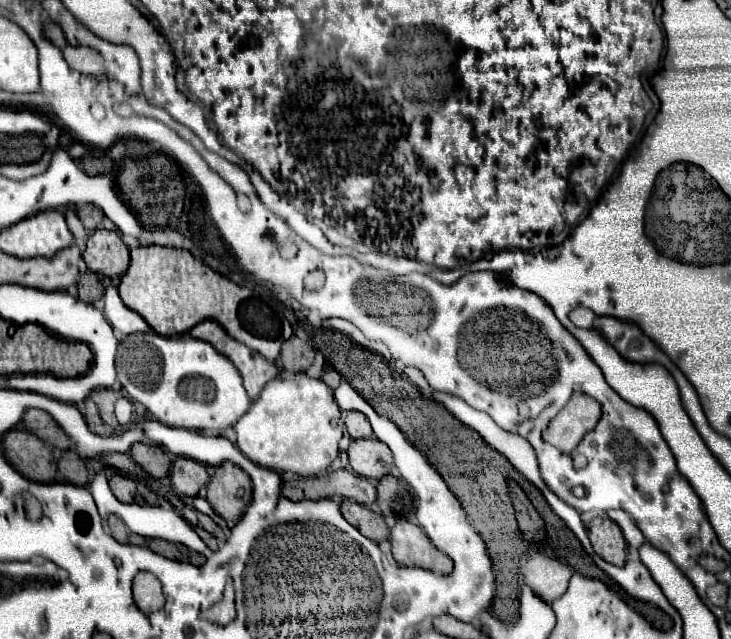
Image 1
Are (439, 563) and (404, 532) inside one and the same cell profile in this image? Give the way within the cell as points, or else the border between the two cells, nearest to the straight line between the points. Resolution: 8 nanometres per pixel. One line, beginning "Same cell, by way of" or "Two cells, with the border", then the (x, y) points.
Same cell, by way of (423, 545)

